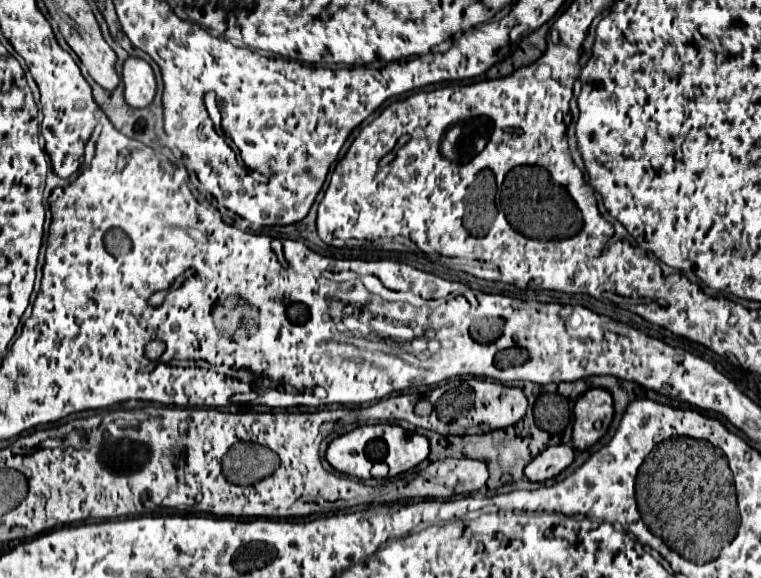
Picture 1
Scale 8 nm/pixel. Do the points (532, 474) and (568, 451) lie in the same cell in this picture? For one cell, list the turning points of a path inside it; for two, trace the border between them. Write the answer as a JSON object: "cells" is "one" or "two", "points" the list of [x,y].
{"cells":"one","points":[[533,471]]}

